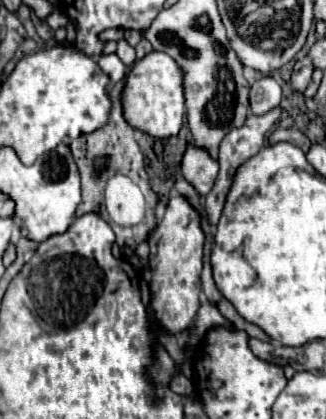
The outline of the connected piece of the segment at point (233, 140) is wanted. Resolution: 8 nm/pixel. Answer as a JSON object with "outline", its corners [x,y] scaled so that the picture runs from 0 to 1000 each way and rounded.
{"outline":[[[844,258],[844,263],[831,263],[831,267],[819,267],[819,272],[801,272],[801,277],[764,272],[758,286],[752,286],[752,296],[745,296],[739,305],[709,310],[709,315],[684,329],[684,339],[678,339],[678,348],[672,348],[672,415],[666,415],[666,430],[660,430],[653,453],[647,453],[647,458],[629,468],[629,477],[623,477],[623,492],[629,492],[629,511],[635,511],[641,535],[666,535],[666,530],[672,530],[672,516],[678,516],[678,501],[684,501],[684,487],[690,487],[690,468],[696,468],[696,458],[702,458],[702,449],[709,449],[721,406],[727,406],[752,382],[764,382],[770,372],[782,372],[782,368],[801,358],[801,348],[807,348],[807,339],[813,339],[813,315],[856,286],[856,272],[862,272],[862,258]]]}

